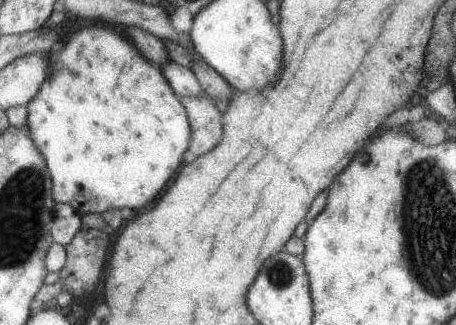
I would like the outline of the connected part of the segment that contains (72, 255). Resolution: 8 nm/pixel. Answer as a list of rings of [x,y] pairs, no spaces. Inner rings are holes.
[[[84,226],[65,248],[67,251],[66,264],[58,273],[63,286],[61,292],[68,292],[73,298],[85,299],[89,294],[95,292],[94,288],[98,287],[98,282],[104,273],[104,258],[106,258],[106,252],[111,248],[110,232]]]

